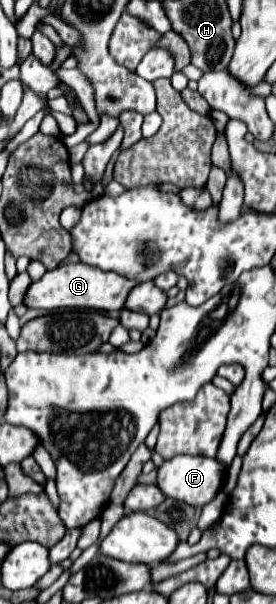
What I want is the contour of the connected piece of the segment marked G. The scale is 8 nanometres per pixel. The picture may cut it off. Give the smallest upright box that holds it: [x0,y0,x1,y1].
[23,263,135,311]

